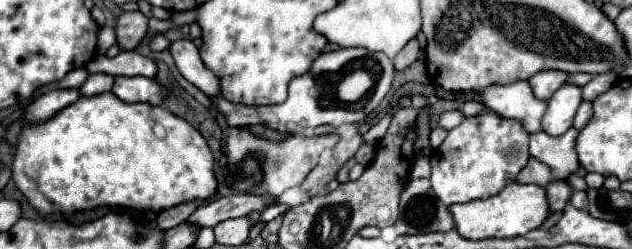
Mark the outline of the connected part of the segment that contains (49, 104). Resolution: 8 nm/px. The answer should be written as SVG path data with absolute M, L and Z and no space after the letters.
M51 89L27 107L27 117L25 119L29 123L45 121L45 119L53 117L57 111L61 111L63 107L75 103L79 97L81 97L79 89Z

